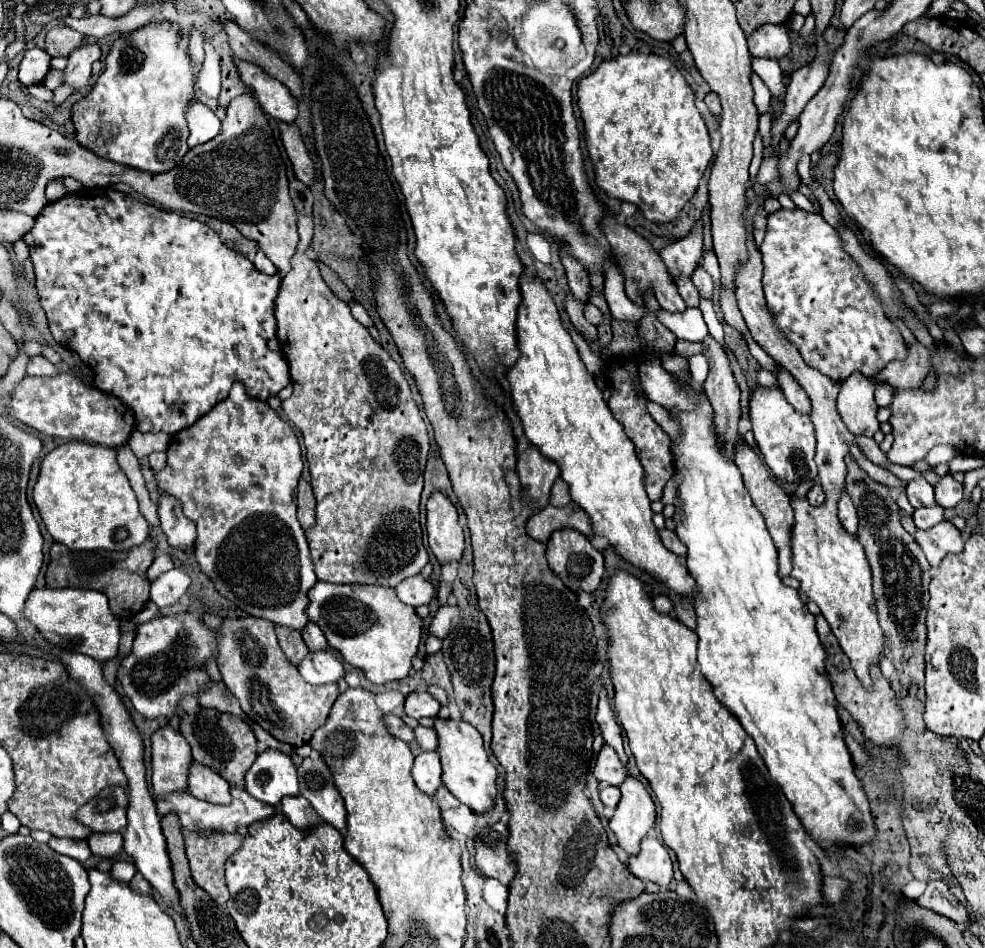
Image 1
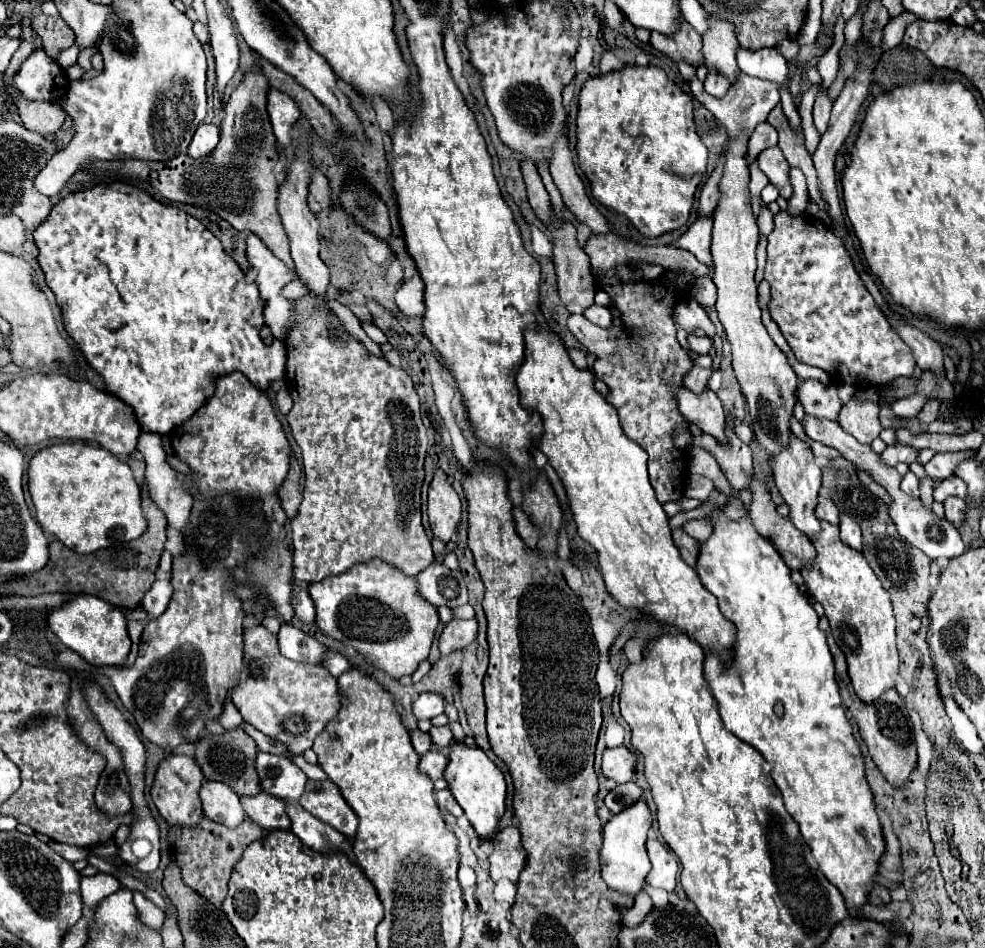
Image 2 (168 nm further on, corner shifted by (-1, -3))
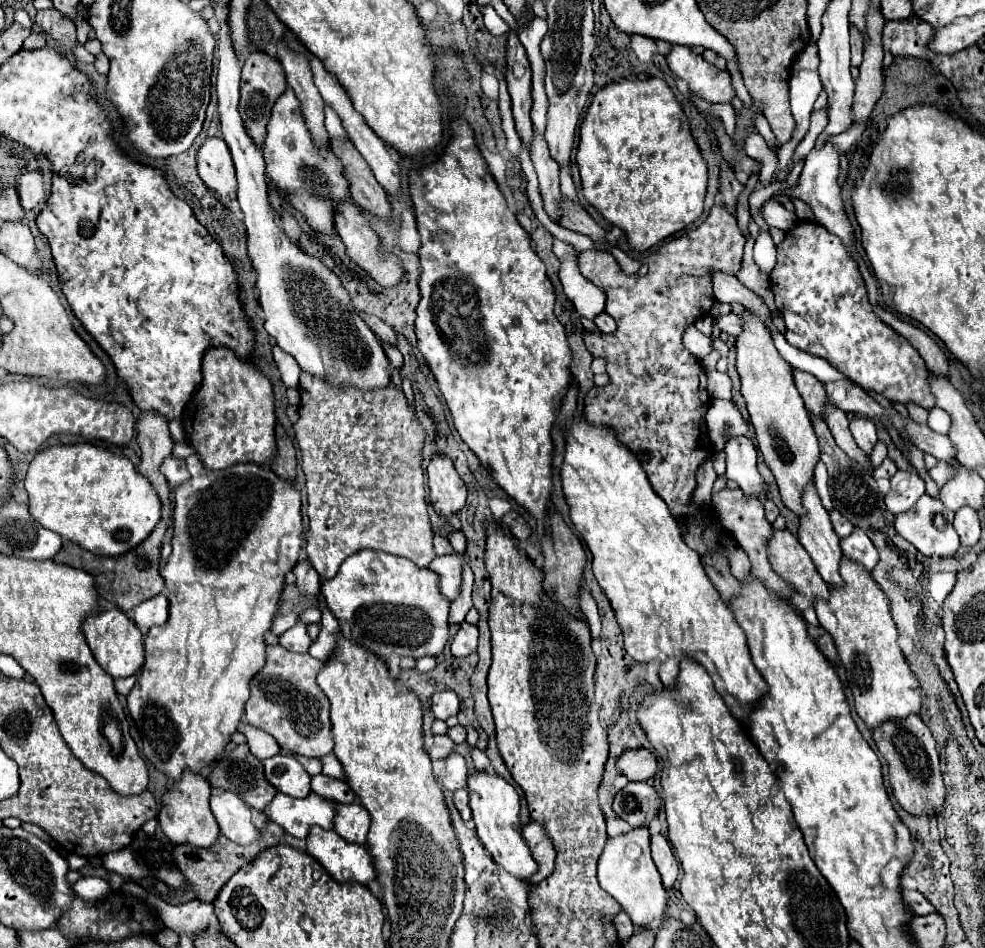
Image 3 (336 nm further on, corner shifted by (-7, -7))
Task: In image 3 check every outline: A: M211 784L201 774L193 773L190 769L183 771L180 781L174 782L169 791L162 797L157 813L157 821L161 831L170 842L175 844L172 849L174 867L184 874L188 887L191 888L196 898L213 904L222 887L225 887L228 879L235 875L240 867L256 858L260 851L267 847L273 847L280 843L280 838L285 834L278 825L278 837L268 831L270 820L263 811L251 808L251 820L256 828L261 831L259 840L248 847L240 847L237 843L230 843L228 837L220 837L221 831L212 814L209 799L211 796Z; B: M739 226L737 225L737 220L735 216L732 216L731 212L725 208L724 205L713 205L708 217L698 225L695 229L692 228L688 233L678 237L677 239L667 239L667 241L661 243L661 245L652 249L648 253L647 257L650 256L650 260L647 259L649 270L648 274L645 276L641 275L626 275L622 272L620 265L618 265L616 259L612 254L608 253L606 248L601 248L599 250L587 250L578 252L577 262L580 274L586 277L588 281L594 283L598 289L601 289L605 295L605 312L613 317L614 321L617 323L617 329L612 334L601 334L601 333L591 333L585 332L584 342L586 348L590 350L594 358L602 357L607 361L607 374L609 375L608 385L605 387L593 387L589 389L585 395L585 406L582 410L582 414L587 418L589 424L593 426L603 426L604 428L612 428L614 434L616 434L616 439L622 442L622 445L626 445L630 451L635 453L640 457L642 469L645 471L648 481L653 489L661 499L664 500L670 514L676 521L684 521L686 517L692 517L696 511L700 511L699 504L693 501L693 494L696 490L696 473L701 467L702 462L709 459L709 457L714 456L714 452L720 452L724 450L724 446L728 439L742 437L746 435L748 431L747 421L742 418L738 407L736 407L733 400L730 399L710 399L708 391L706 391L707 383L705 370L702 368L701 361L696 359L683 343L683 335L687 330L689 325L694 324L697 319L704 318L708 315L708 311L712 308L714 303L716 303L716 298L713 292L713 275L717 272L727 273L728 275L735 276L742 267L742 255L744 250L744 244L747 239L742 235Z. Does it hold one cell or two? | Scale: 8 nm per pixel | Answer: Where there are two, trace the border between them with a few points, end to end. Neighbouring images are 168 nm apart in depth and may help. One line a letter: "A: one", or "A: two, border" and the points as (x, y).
A: two, border (220, 837), (206, 847), (185, 843), (175, 844)
B: two, border (711, 399), (705, 411), (704, 422), (707, 437), (714, 451)

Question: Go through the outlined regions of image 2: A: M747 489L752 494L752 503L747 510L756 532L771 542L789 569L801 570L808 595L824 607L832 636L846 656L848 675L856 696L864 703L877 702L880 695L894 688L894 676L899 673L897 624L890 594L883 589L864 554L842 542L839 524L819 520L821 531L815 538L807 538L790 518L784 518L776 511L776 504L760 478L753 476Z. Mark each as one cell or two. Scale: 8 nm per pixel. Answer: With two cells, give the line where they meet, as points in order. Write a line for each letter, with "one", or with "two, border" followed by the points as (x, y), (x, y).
A: two, border (811, 538), (810, 541), (815, 548), (816, 554), (813, 560), (801, 569)

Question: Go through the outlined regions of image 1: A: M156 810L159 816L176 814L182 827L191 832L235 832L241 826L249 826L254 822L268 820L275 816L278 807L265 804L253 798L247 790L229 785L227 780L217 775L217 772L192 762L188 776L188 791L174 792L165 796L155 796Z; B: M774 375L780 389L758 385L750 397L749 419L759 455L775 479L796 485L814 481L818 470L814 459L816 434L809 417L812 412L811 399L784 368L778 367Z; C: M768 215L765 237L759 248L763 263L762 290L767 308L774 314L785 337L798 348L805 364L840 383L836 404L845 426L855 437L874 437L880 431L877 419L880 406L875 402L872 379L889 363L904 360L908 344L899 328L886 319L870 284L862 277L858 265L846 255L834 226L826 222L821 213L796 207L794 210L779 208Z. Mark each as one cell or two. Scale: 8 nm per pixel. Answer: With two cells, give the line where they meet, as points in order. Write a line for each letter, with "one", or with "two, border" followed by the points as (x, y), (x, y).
A: two, border (233, 786), (230, 791), (231, 800), (223, 805), (199, 799), (188, 790)
B: two, border (780, 388), (786, 400), (797, 411), (808, 416)
C: two, border (871, 379), (859, 371), (855, 371), (840, 383)

